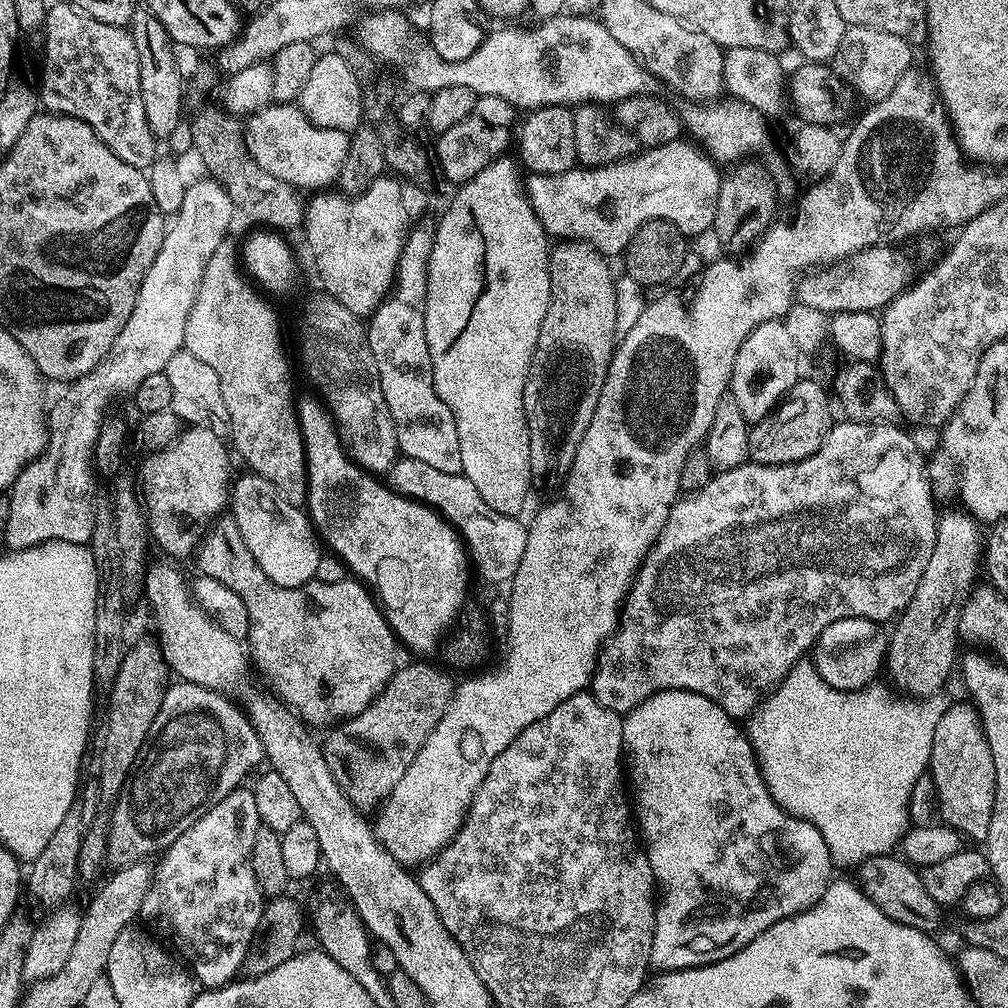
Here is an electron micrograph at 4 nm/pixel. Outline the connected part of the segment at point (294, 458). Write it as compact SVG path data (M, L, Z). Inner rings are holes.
M219 262L202 270L200 289L186 320L184 348L218 374L222 398L230 410L230 440L252 467L249 469L266 478L290 506L304 508L308 503L308 459L296 417L297 397L292 396L292 372L280 341L280 324L275 310L248 285L249 279L229 270Z

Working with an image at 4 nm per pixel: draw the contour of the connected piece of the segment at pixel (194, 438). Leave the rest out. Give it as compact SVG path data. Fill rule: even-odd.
M188 426L181 431L180 435L175 436L165 448L160 448L156 452L149 452L143 457L144 465L140 468L140 484L144 487L144 496L142 492L142 507L144 515L148 518L148 531L151 539L158 547L162 548L167 557L176 558L172 556L188 556L191 557L195 553L196 545L201 539L202 533L205 531L206 525L213 521L217 516L221 515L229 507L230 504L230 476L228 480L228 448L225 437L214 434L214 430L209 428L197 428L195 426Z

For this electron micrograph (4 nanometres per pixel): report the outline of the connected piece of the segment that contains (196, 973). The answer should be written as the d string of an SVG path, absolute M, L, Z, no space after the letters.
M236 786L231 790L233 792L226 793L209 812L201 811L199 815L181 831L180 837L177 838L169 848L164 849L162 855L159 857L159 860L161 859L160 865L158 863L155 865L152 873L152 885L146 894L146 898L142 902L139 915L139 919L141 921L145 920L145 922L149 924L147 927L151 929L157 937L165 936L166 939L172 940L173 946L177 948L175 951L182 957L183 963L190 969L193 977L208 990L223 988L224 985L233 983L233 981L237 979L236 971L241 971L241 969L244 968L244 960L248 957L248 952L252 949L252 941L257 937L258 922L262 918L262 910L266 903L264 891L258 886L258 882L254 878L254 866L252 865L254 834L258 834L261 825L258 805L254 803L254 794L252 793L251 787Z

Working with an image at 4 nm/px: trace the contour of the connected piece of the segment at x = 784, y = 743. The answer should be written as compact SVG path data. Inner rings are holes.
M801 662L792 667L790 674L786 674L784 681L771 694L764 697L760 707L746 720L748 740L756 752L756 761L760 763L760 773L774 798L774 802L778 807L785 808L790 815L814 825L818 834L822 834L822 838L826 838L826 846L837 865L853 864L853 866L859 866L872 856L883 856L891 853L897 847L906 831L906 825L909 823L908 799L914 788L914 782L918 782L920 776L928 772L930 750L934 746L934 726L938 726L938 718L942 718L942 714L949 706L949 701L943 700L943 695L940 694L913 702L908 700L898 702L891 700L882 689L876 687L861 688L859 692L839 692L837 688L831 688L816 673L815 664Z

